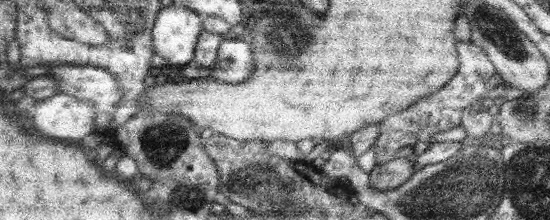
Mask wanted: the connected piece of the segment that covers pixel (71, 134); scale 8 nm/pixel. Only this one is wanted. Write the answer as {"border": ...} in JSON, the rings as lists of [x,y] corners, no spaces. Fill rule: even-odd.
{"border":[[[58,92],[38,101],[34,107],[36,113],[29,123],[44,137],[78,141],[94,132],[94,104],[90,100]]]}

